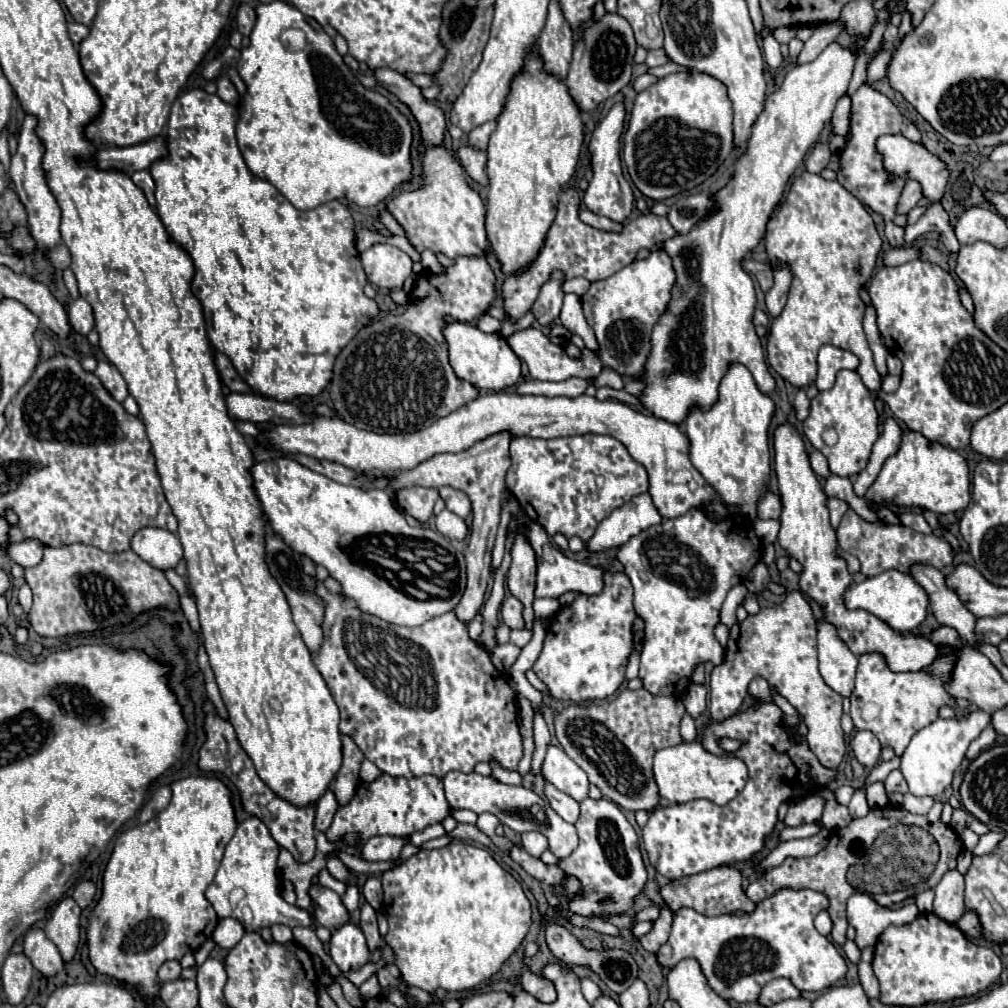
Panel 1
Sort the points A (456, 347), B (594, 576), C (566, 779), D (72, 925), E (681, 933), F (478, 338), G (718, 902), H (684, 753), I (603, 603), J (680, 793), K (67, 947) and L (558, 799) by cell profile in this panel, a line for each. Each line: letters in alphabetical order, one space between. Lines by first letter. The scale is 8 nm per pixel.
A F
B
C
D K
E
G
H J
I
L

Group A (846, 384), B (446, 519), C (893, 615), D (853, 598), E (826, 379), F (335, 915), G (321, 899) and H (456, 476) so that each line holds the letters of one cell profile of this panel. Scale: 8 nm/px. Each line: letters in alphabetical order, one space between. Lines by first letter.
A
B
C D
E
F G
H

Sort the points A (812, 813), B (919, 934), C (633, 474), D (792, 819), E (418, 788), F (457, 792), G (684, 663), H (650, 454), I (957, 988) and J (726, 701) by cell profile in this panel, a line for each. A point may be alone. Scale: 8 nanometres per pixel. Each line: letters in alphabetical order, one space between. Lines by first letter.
A D
B I
C
E
F
G
H
J

